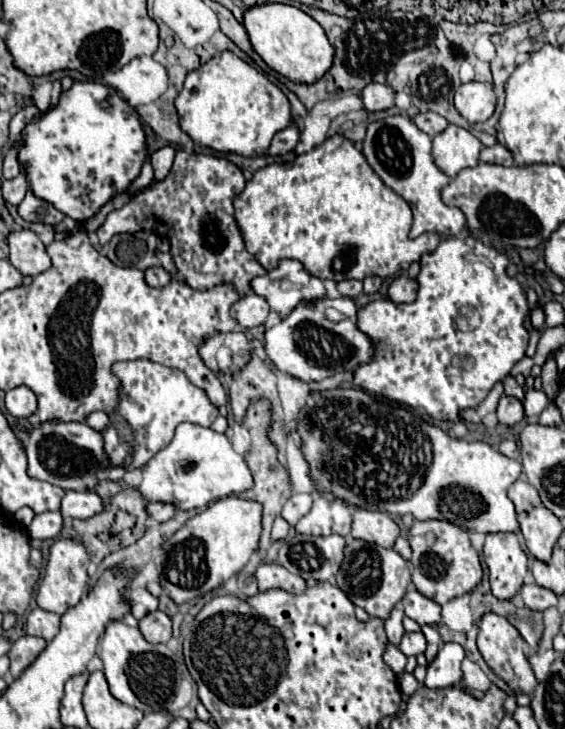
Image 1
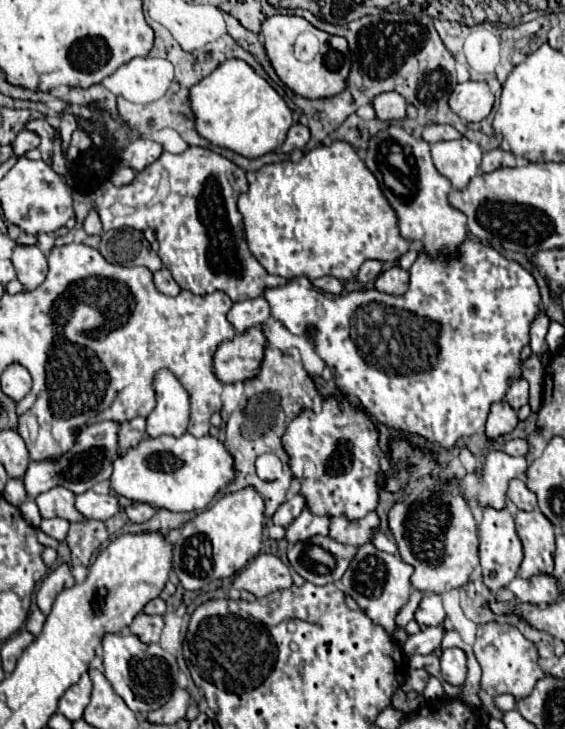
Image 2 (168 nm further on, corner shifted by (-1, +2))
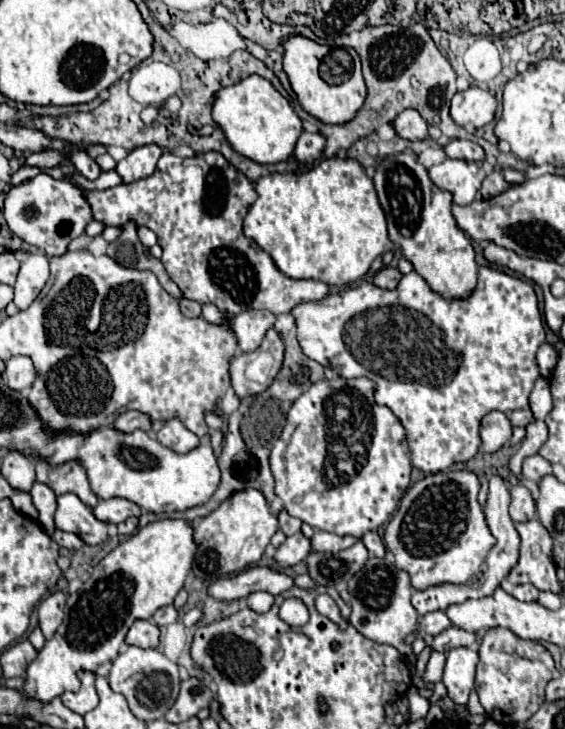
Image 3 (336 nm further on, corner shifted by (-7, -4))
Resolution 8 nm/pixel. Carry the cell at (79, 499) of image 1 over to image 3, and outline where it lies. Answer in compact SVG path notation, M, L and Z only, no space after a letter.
M110 498L110 500L100 500L96 508L92 508L94 516L106 524L120 524L128 516L140 516L142 510L124 498Z

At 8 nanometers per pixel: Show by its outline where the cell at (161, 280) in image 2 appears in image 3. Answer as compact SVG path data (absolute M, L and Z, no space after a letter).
M182 296L182 298L178 300L178 304L180 304L180 310L182 310L184 316L200 316L200 314L202 314L202 306L200 306L198 302L186 298L186 296Z

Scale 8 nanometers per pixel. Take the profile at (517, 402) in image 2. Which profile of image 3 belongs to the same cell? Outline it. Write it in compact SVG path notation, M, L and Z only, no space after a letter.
M522 408L522 410L514 410L508 414L512 426L528 426L532 422L532 412L530 408Z

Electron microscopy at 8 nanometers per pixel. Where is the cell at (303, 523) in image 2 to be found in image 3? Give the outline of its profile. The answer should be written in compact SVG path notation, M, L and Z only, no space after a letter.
M296 532L294 536L286 538L286 542L276 550L276 560L282 568L294 566L302 562L310 554L310 538L306 538L302 532Z

